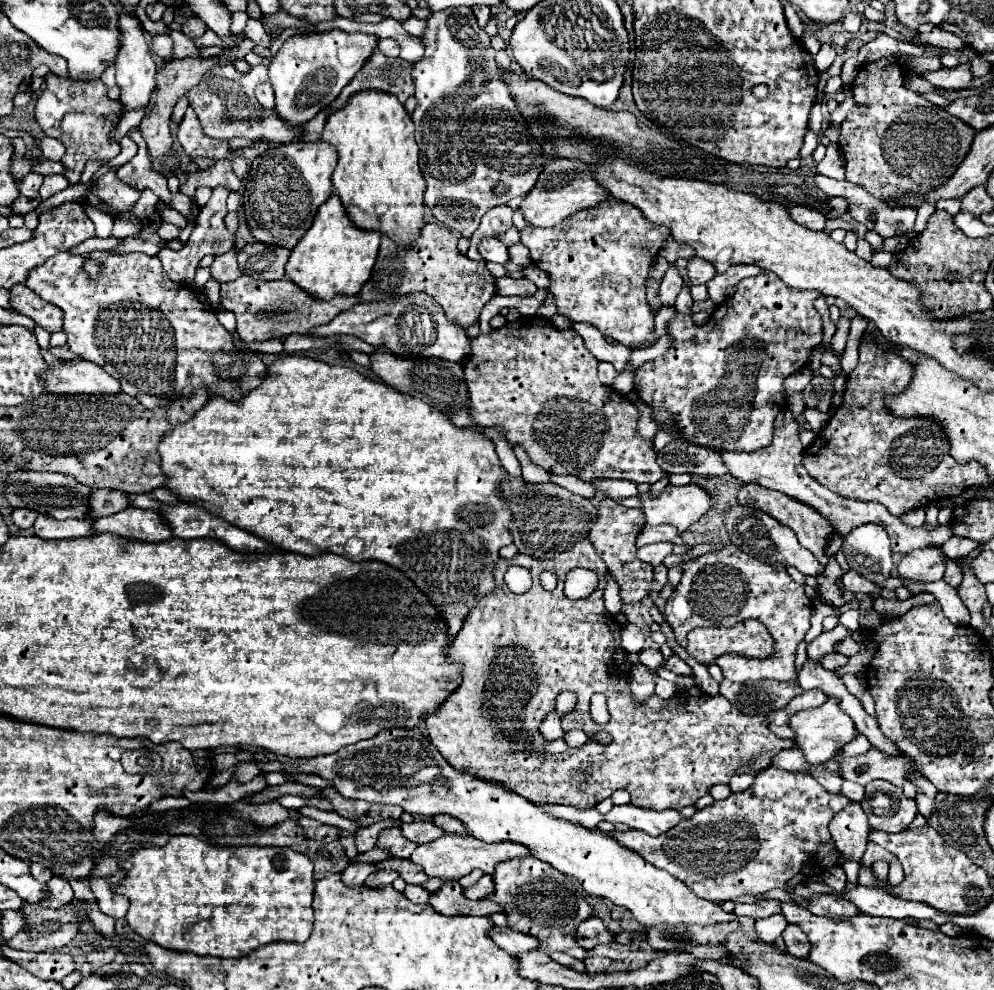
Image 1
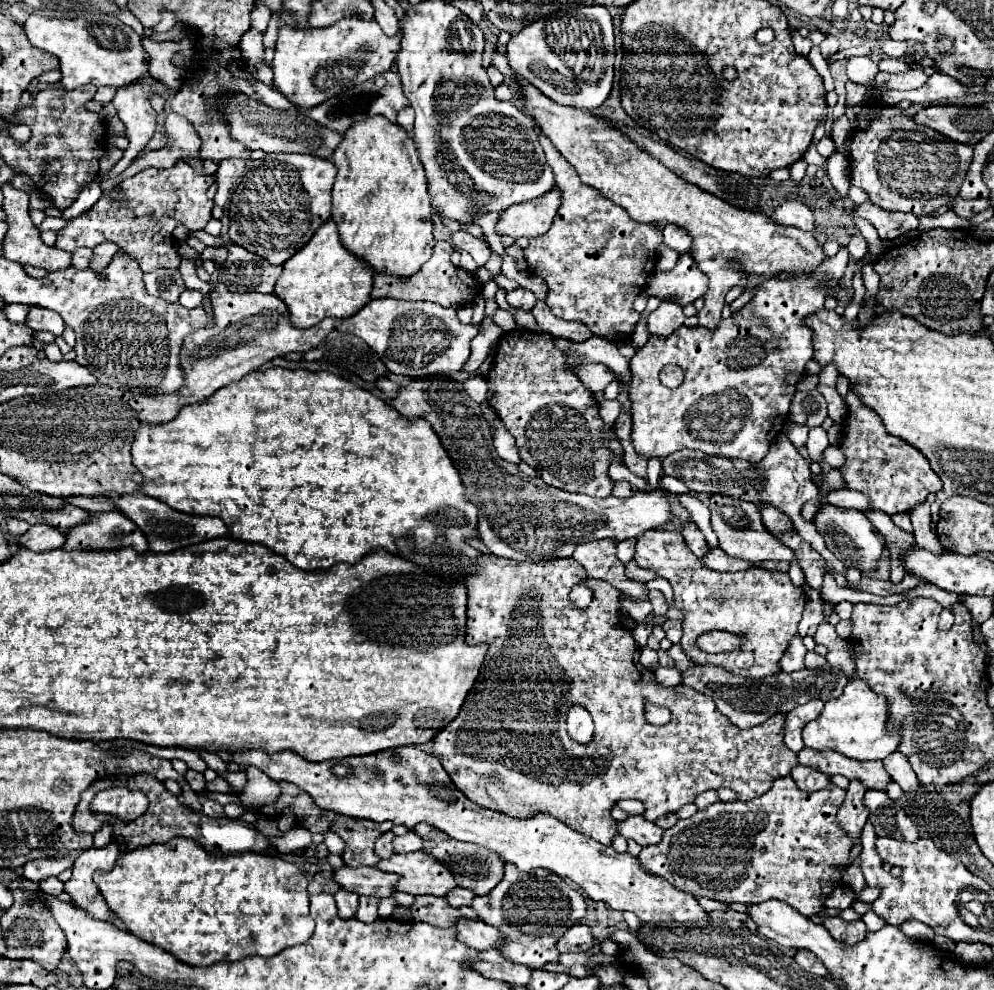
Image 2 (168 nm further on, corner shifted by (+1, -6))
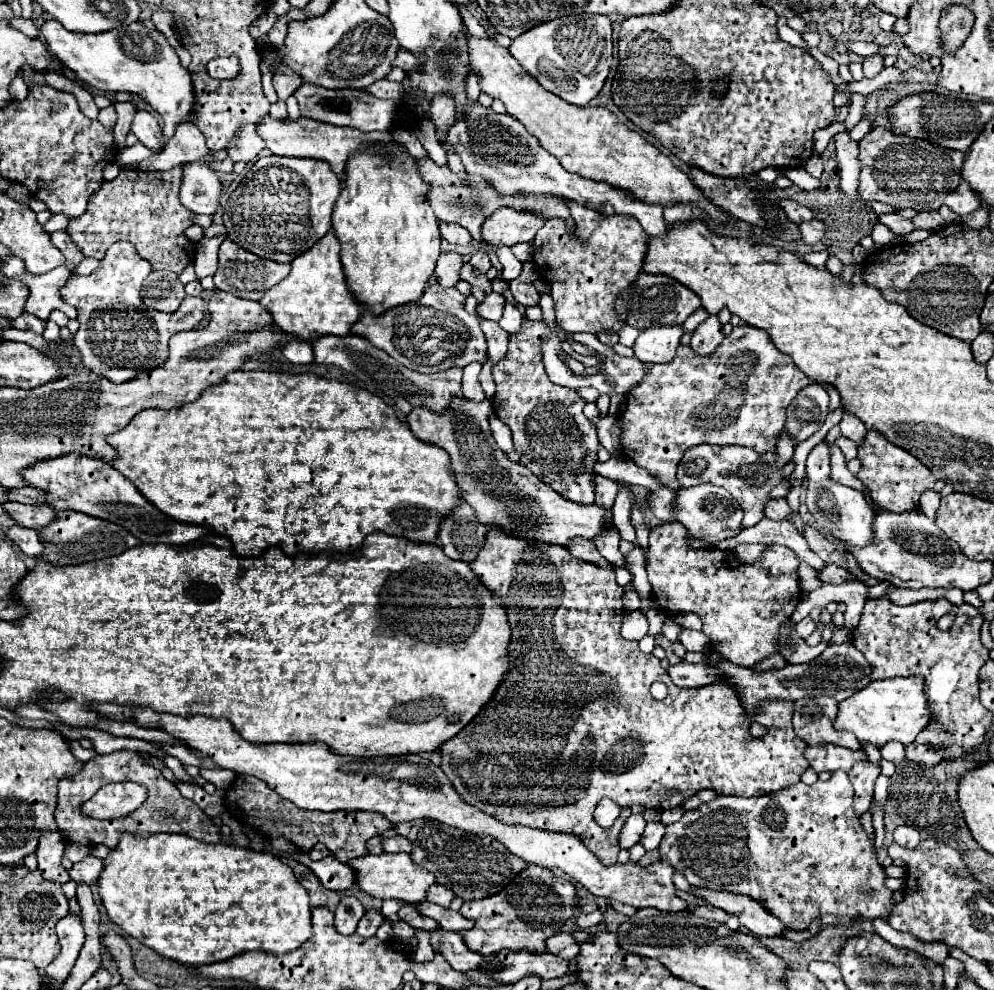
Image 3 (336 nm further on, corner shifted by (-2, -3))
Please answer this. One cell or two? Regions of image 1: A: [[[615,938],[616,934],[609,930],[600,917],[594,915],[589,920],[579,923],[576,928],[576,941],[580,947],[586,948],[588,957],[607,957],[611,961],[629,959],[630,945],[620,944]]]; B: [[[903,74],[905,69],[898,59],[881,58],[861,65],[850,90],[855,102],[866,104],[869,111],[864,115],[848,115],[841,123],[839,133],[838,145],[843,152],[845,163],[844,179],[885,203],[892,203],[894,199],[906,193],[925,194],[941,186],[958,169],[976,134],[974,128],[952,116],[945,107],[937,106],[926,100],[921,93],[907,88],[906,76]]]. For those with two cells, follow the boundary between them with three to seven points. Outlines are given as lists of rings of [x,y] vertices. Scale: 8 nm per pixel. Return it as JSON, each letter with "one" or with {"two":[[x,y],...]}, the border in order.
{"A":{"two":[[615,941],[599,944],[587,950]]},"B":"one"}

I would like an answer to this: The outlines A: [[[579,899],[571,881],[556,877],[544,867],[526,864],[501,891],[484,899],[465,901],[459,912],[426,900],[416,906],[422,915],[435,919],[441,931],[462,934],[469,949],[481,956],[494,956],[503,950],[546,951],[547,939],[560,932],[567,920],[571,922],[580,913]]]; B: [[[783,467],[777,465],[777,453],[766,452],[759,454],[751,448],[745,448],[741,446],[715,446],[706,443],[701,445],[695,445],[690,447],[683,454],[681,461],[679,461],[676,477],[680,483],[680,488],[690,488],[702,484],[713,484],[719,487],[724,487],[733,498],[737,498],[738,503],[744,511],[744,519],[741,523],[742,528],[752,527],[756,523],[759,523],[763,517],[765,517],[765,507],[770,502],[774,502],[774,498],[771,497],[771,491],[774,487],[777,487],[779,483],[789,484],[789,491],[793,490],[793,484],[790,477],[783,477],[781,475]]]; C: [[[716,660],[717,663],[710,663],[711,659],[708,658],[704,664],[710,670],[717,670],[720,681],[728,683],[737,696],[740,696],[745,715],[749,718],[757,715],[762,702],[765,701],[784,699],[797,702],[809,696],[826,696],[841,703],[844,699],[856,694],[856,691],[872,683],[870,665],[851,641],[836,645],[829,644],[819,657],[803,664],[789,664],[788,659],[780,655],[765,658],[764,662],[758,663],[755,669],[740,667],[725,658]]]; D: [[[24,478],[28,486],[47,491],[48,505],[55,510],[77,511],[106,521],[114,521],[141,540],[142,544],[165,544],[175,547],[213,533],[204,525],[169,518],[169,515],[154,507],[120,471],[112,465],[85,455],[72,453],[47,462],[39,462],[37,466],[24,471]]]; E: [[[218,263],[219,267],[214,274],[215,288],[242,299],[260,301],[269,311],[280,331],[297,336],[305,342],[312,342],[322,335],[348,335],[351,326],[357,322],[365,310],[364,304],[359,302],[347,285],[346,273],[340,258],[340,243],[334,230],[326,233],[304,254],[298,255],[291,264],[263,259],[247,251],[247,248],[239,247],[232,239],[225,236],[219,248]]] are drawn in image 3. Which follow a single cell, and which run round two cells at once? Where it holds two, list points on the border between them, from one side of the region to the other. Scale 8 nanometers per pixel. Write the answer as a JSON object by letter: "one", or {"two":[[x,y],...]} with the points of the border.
{"A":{"two":[[459,912],[475,923],[471,929],[466,930],[463,934]]},"B":"one","C":{"two":[[789,664],[781,668],[755,670]]},"D":"one","E":{"two":[[290,264],[288,273],[272,286],[260,300]]}}

